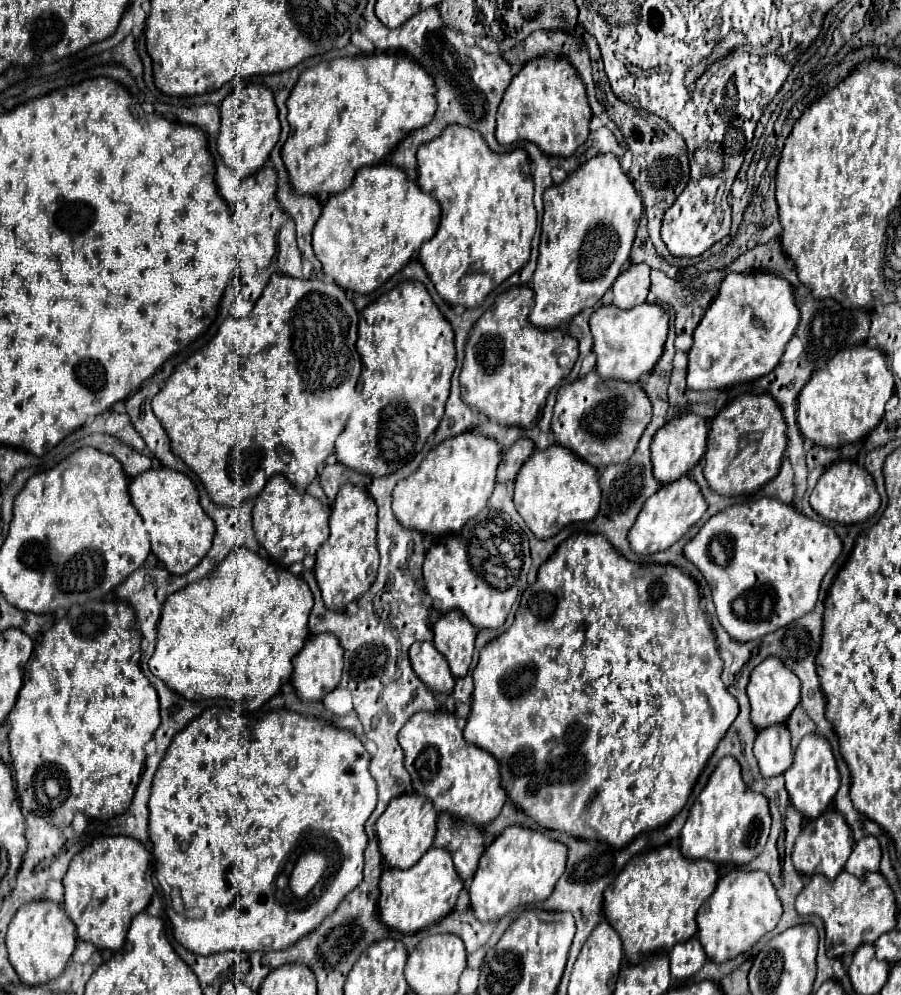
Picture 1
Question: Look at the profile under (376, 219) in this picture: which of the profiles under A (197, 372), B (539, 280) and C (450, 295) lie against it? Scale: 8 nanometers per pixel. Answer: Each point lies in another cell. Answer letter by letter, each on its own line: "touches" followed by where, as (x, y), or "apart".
A: touches (338, 284)
B: apart
C: touches (439, 217)

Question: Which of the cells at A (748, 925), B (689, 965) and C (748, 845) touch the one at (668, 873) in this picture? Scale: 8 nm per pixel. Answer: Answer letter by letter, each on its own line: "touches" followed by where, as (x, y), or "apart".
A: touches (702, 904)
B: touches (682, 941)
C: touches (695, 859)

